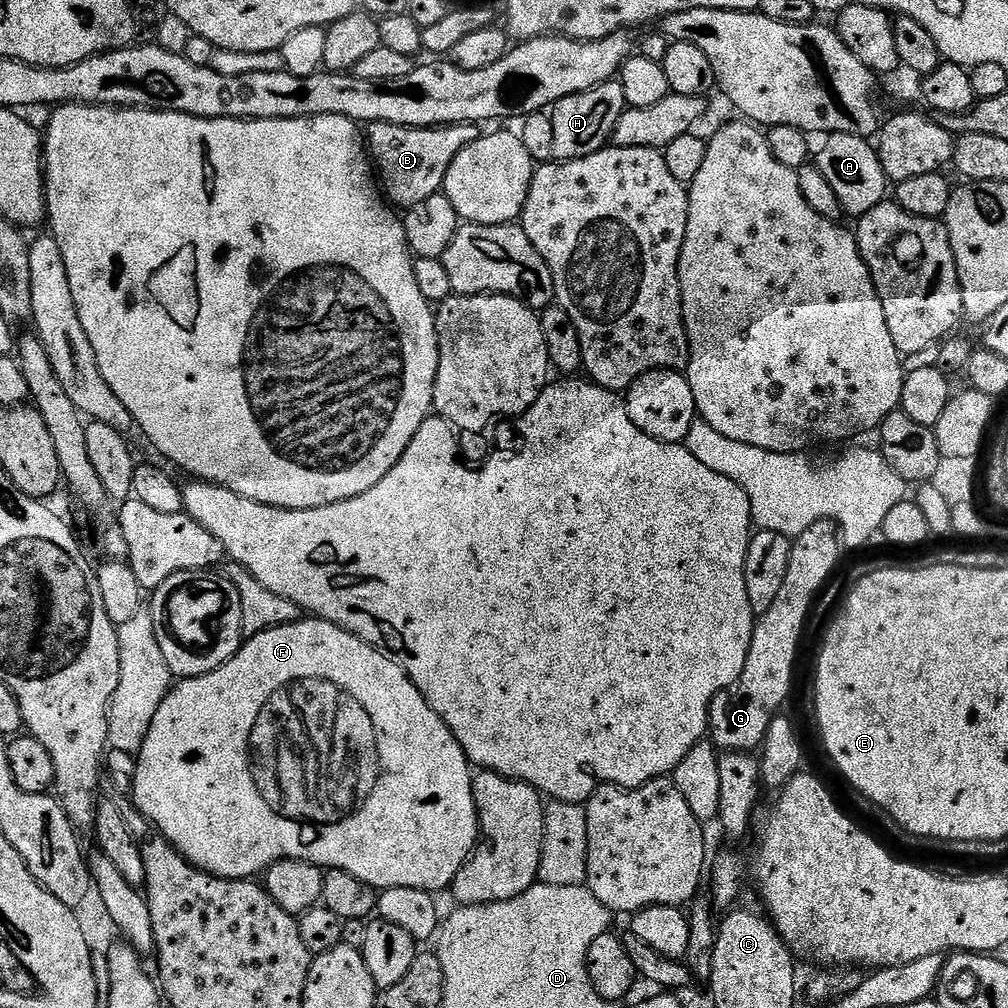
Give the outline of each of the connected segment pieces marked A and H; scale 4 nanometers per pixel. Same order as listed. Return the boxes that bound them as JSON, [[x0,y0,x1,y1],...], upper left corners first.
[[818,132,890,218],[550,79,626,161]]

